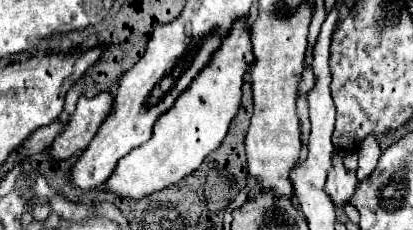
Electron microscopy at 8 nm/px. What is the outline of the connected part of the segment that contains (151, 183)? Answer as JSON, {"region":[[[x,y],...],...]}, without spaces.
{"region":[[[243,18],[233,24],[233,30],[229,32],[227,40],[219,46],[219,50],[213,54],[213,60],[209,60],[209,64],[199,72],[199,76],[191,82],[191,86],[175,100],[175,104],[165,114],[159,116],[153,128],[153,136],[145,144],[137,146],[135,150],[131,150],[127,156],[119,160],[115,172],[109,176],[109,180],[103,186],[105,192],[117,194],[121,200],[141,200],[153,192],[159,192],[163,188],[177,184],[181,178],[195,172],[201,166],[203,158],[211,154],[225,138],[229,122],[233,120],[241,104],[241,84],[247,72],[247,64],[251,62],[253,62],[251,42],[249,42],[249,32],[245,30],[245,18]]]}

